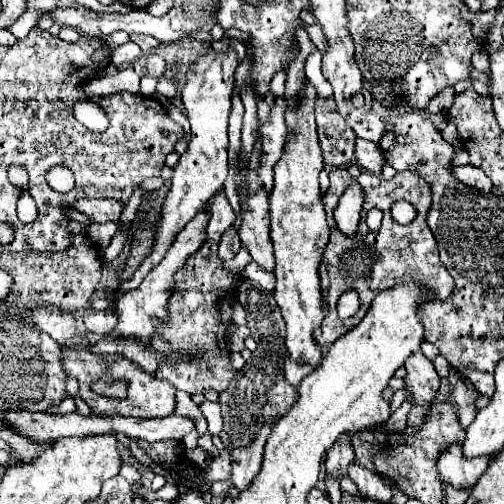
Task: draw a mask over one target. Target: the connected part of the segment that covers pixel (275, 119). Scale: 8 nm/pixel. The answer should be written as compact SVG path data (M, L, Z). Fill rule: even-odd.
M276 98L274 102L276 102L276 108L270 112L270 122L260 126L262 154L260 154L260 164L258 164L258 178L260 178L260 186L262 186L262 190L266 190L266 194L270 194L270 190L274 186L272 168L274 168L276 160L280 160L280 154L284 148L284 134L286 134L286 126L284 126L286 102L282 98Z

